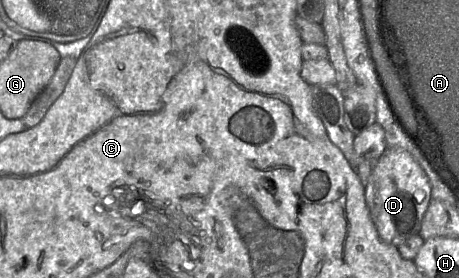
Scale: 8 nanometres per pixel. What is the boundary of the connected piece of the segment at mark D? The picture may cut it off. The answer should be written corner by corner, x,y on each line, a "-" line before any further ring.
386,149
377,160
365,186
365,200
379,237
397,247
409,237
419,234
431,202
431,186
423,169
408,152

